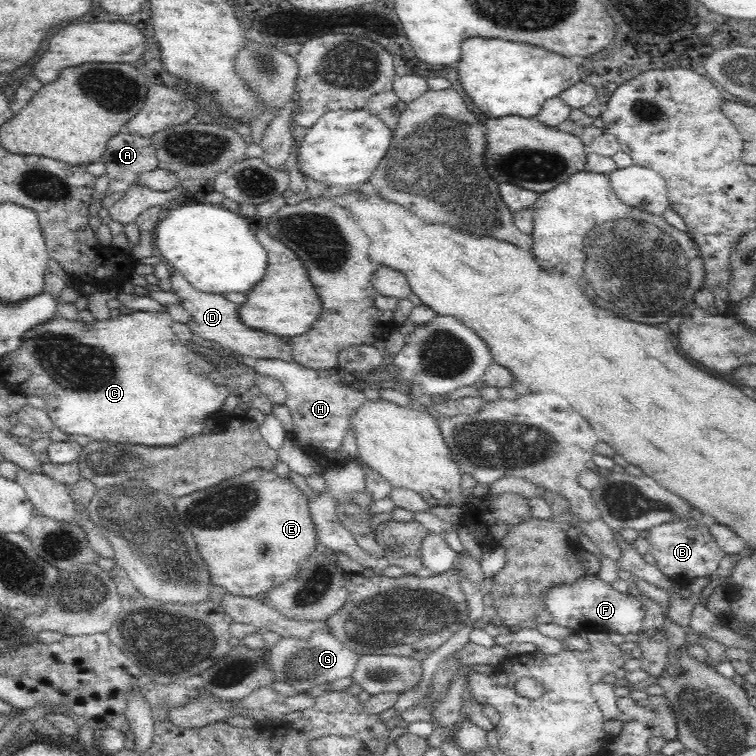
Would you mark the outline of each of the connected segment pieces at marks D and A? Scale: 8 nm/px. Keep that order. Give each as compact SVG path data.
M176 270L172 274L166 275L169 277L172 292L180 300L178 304L182 305L192 317L187 325L194 333L194 336L201 337L205 341L216 342L224 347L225 350L242 354L242 356L252 356L252 358L258 359L279 358L286 362L292 362L294 358L292 347L290 347L286 339L245 326L239 320L237 304L229 301L221 294L212 294L198 290Z
M124 129L108 138L106 148L98 161L104 164L105 173L110 178L106 190L109 194L124 193L136 183L139 174L158 166L151 139L128 133Z

